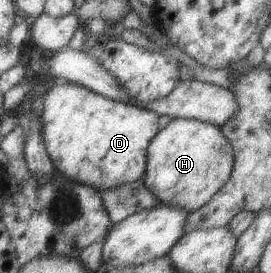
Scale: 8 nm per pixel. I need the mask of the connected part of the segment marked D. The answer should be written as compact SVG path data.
M65 81L58 82L47 91L44 98L39 101L39 108L47 153L60 174L98 191L136 182L145 176L148 162L147 148L154 135L159 133L159 116L154 111L142 105L103 97L86 87Z

